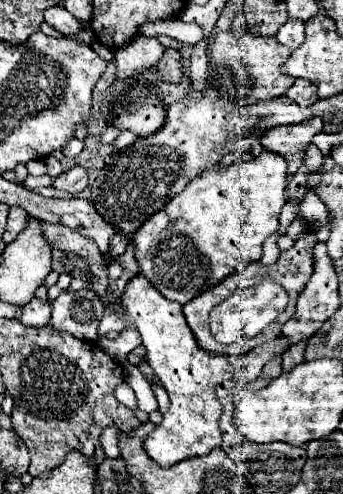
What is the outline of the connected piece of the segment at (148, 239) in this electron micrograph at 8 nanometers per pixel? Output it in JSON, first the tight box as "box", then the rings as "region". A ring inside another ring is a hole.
{"box":[133,151,287,305],"region":[[[263,151],[247,163],[207,167],[133,235],[141,273],[161,295],[185,305],[229,273],[261,259],[263,241],[279,229],[285,191],[287,163],[279,153]]]}

